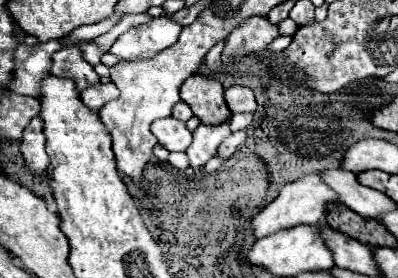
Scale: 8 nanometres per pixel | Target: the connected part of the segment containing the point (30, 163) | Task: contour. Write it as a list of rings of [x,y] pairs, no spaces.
[[[38,115],[24,129],[24,139],[20,143],[20,151],[26,161],[26,169],[30,169],[34,175],[46,175],[50,157],[48,157],[44,145],[46,145],[46,137],[42,133],[42,119]]]

